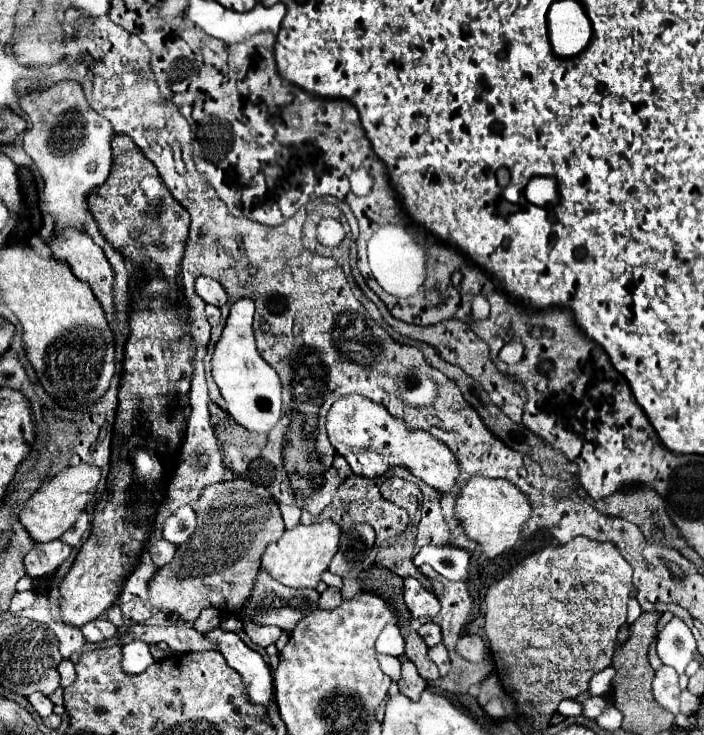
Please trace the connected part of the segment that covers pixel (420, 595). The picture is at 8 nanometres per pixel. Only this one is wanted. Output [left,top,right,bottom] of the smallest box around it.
[403,576,439,618]

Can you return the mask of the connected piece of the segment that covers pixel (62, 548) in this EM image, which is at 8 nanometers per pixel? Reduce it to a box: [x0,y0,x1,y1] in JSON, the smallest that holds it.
[25,540,71,578]

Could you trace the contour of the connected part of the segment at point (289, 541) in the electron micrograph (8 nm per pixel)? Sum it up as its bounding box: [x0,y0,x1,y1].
[261,520,341,588]

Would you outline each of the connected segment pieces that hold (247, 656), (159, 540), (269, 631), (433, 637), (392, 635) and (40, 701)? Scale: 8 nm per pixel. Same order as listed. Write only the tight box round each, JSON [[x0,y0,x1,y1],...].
[[207,628,273,708],[145,534,175,568],[243,618,281,646],[419,622,441,648],[377,624,403,656],[29,694,53,718]]

